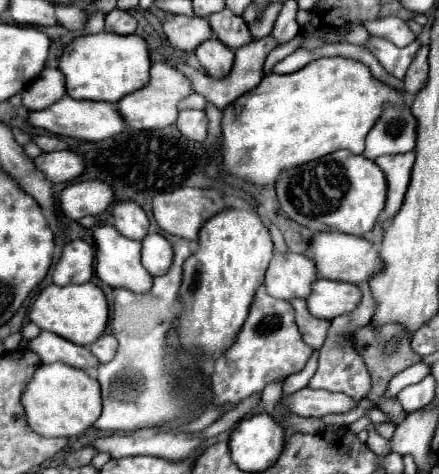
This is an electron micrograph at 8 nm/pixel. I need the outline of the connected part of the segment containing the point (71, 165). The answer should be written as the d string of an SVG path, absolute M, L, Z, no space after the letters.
M70 150L44 152L34 158L34 166L54 184L74 180L84 172L84 160Z

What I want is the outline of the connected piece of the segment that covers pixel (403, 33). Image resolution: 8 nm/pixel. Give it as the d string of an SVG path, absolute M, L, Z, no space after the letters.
M382 18L382 20L366 20L364 22L366 30L370 34L376 34L376 36L384 36L388 40L392 40L396 46L408 46L410 42L416 40L414 32L406 26L404 20L400 18Z

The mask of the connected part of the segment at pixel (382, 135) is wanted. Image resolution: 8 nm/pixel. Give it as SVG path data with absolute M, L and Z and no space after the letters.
M384 104L382 116L376 120L372 130L366 136L364 156L376 160L384 154L402 154L410 152L416 144L416 118L410 112L410 106L390 106Z

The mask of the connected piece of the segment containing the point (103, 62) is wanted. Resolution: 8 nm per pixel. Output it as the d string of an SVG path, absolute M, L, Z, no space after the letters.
M90 34L90 36L80 36L68 48L64 50L60 58L60 70L66 76L66 90L72 98L76 100L120 100L120 98L94 98L94 96L126 96L142 86L148 84L150 80L150 48L146 40L138 34Z

